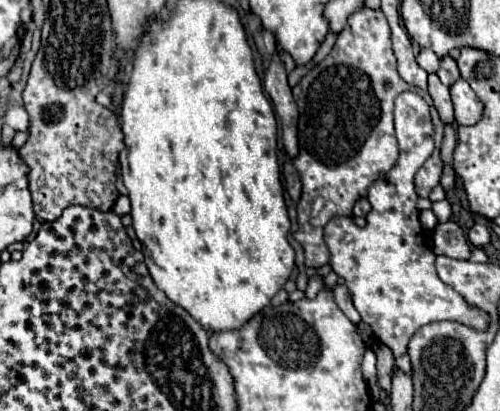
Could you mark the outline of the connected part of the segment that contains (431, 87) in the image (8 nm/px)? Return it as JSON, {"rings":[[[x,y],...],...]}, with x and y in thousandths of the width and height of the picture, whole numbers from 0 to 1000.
{"rings":[[[872,178],[856,182],[856,226],[880,275],[884,299],[904,299],[908,294],[908,260],[904,260],[904,241],[900,241],[900,221],[892,207],[884,207],[884,197],[876,192]]]}

